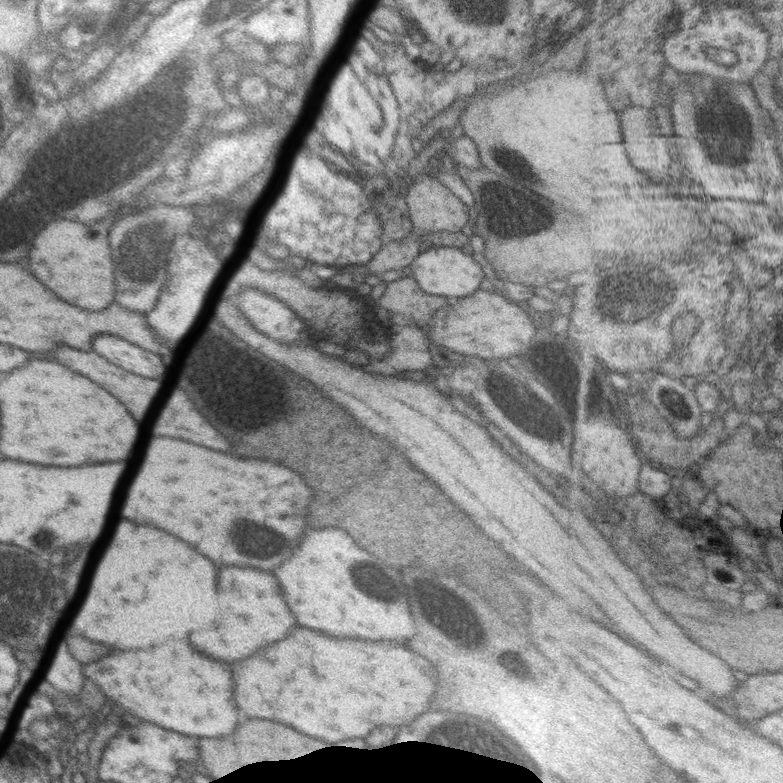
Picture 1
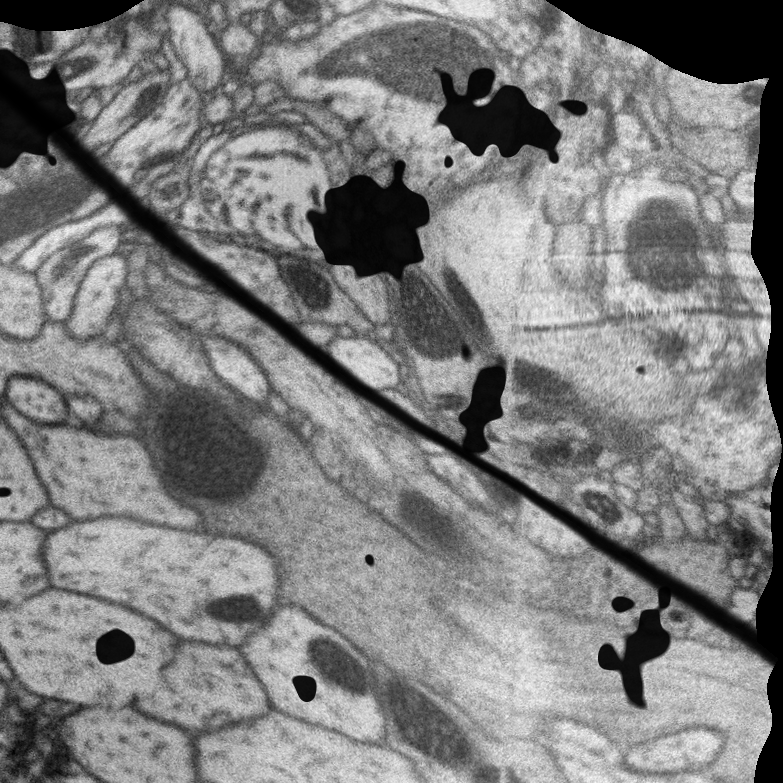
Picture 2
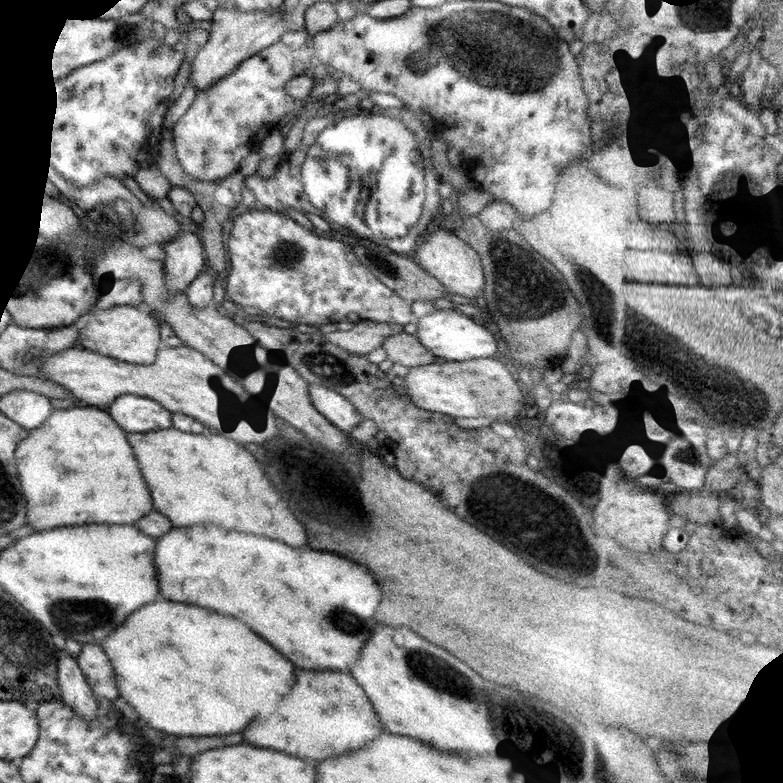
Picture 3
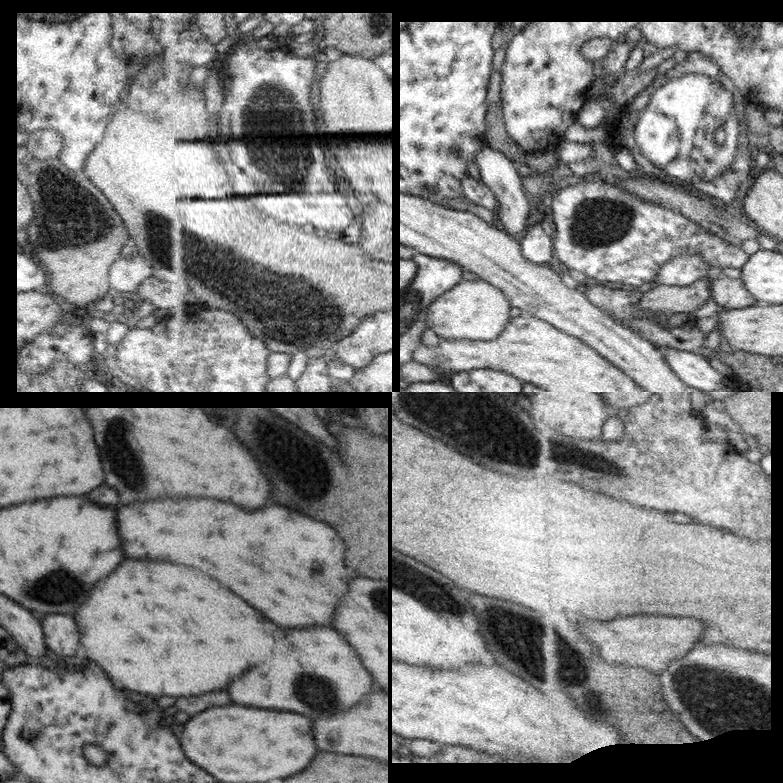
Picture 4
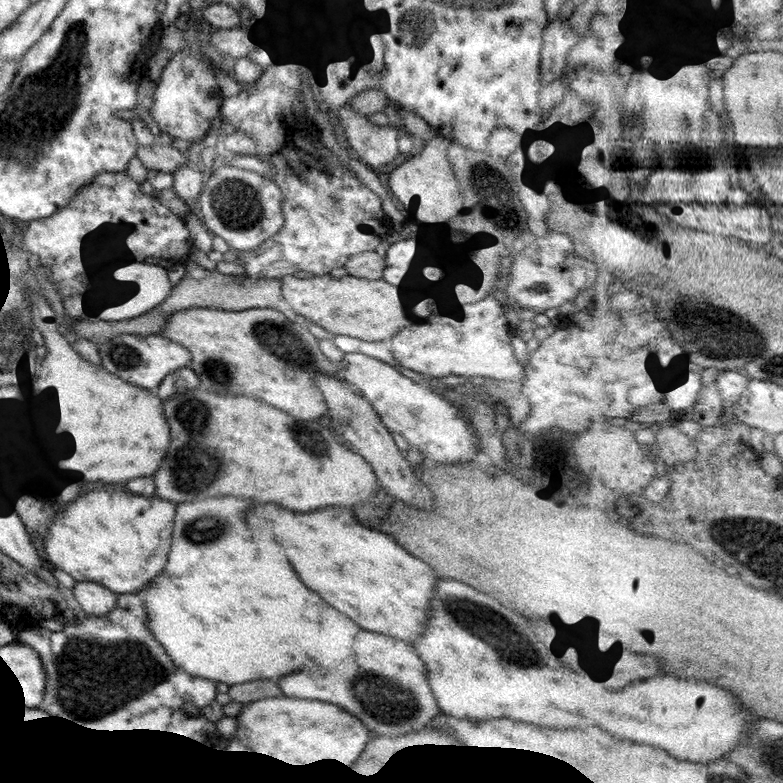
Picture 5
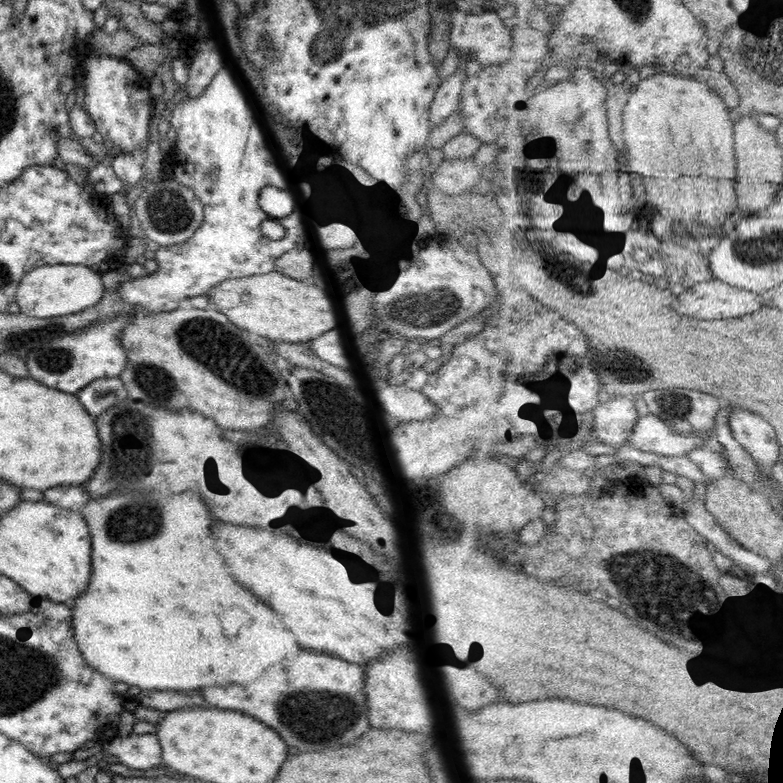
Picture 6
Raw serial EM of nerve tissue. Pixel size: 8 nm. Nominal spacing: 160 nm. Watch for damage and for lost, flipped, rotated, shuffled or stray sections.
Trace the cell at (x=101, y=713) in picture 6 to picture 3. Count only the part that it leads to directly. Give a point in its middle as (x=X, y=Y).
(x=86, y=769)

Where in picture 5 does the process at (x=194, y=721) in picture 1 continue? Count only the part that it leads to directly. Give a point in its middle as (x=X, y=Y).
(x=309, y=737)

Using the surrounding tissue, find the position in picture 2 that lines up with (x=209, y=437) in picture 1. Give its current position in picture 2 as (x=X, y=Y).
(x=156, y=506)

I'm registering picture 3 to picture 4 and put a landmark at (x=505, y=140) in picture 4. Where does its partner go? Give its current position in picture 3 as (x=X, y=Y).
(x=184, y=170)

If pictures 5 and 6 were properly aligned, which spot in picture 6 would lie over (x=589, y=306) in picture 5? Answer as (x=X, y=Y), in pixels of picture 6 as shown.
(x=490, y=331)

